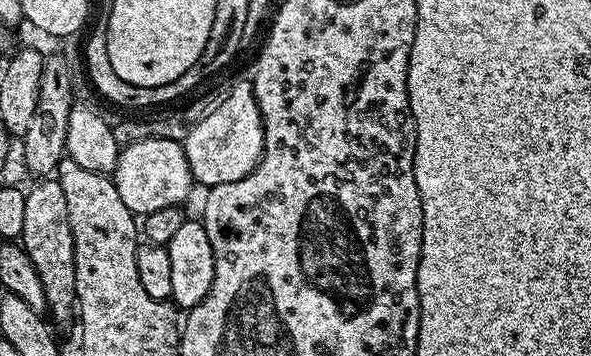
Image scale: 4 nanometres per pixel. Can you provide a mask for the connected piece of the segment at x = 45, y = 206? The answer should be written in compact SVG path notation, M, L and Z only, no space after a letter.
M45 177L33 188L25 191L27 210L23 213L23 233L20 244L24 247L27 257L31 257L31 265L35 265L35 273L39 273L39 281L45 290L45 302L48 314L53 314L59 322L65 323L74 318L77 290L75 289L75 245L71 233L71 221L67 217L67 197L63 197L63 185L57 183L56 178Z

